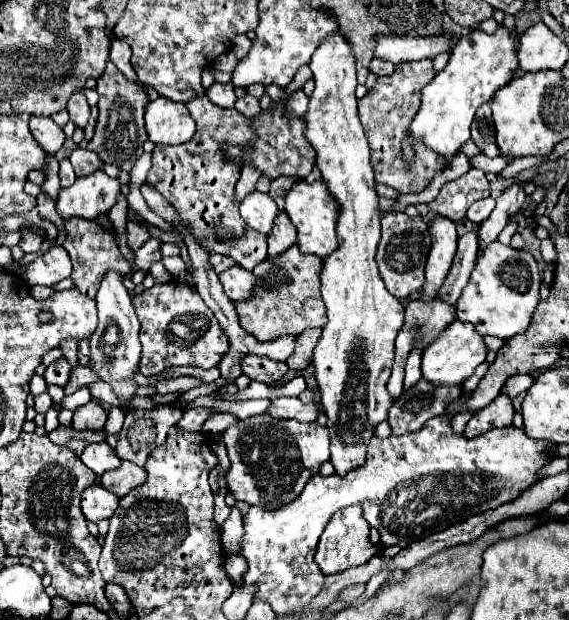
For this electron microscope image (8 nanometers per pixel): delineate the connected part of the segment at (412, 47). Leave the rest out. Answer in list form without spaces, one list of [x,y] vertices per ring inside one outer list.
[[[433,35],[433,37],[379,37],[375,57],[407,63],[421,59],[435,59],[437,55],[451,49],[451,37]]]

